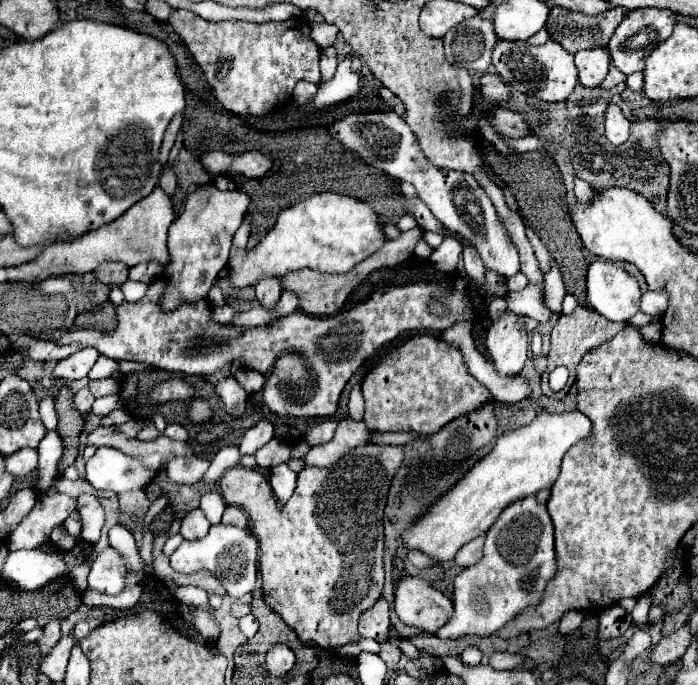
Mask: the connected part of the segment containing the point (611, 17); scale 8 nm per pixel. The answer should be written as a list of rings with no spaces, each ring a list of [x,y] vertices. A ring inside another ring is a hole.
[[[552,7],[546,29],[550,37],[560,43],[566,51],[578,53],[580,49],[608,47],[614,29],[624,19],[624,9],[614,7],[600,15],[588,17],[576,11]]]

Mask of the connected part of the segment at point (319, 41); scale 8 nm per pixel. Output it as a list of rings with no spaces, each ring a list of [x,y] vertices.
[[[312,23],[312,39],[316,39],[316,45],[326,49],[330,45],[334,45],[338,35],[338,27],[332,23]]]

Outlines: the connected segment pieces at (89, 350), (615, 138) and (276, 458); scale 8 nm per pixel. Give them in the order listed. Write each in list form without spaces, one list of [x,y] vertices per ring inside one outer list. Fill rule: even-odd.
[[[86,347],[80,349],[76,353],[72,353],[70,357],[58,361],[54,375],[58,379],[66,379],[66,381],[74,381],[74,379],[82,379],[90,373],[92,365],[96,363],[96,359],[100,357],[100,351],[96,347]]]
[[[606,103],[606,137],[612,145],[622,145],[628,139],[630,119],[624,117],[620,105]]]
[[[272,439],[262,449],[256,451],[256,463],[260,467],[276,467],[290,459],[292,459],[292,445],[284,443],[282,439]]]

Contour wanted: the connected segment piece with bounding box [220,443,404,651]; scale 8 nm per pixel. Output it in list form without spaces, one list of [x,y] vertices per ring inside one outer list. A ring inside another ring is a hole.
[[[370,443],[370,445],[364,445],[364,447],[356,447],[352,449],[348,455],[344,455],[344,459],[340,459],[340,463],[332,465],[328,471],[320,471],[318,467],[304,467],[298,475],[298,483],[296,483],[296,491],[294,495],[290,497],[290,501],[286,505],[278,505],[276,499],[274,499],[274,493],[268,485],[268,481],[264,479],[264,475],[260,475],[258,471],[254,469],[246,469],[246,467],[232,467],[224,473],[224,477],[220,479],[220,493],[224,497],[224,501],[228,505],[236,505],[236,507],[242,507],[250,521],[248,521],[248,529],[256,535],[258,543],[260,543],[260,553],[258,553],[258,563],[260,563],[260,575],[262,575],[262,589],[264,589],[264,599],[266,603],[270,605],[270,609],[274,613],[278,613],[284,623],[294,629],[298,633],[298,637],[306,643],[306,645],[320,645],[322,649],[340,649],[352,641],[358,641],[360,639],[360,633],[358,633],[358,617],[376,603],[376,599],[380,597],[382,593],[382,585],[384,585],[384,567],[382,567],[382,549],[384,549],[384,521],[382,521],[382,515],[384,515],[384,507],[386,507],[386,499],[388,499],[388,491],[390,491],[390,485],[392,485],[392,479],[394,475],[398,473],[400,465],[404,461],[404,449],[402,447],[392,447],[392,445],[376,445],[376,443]]]

